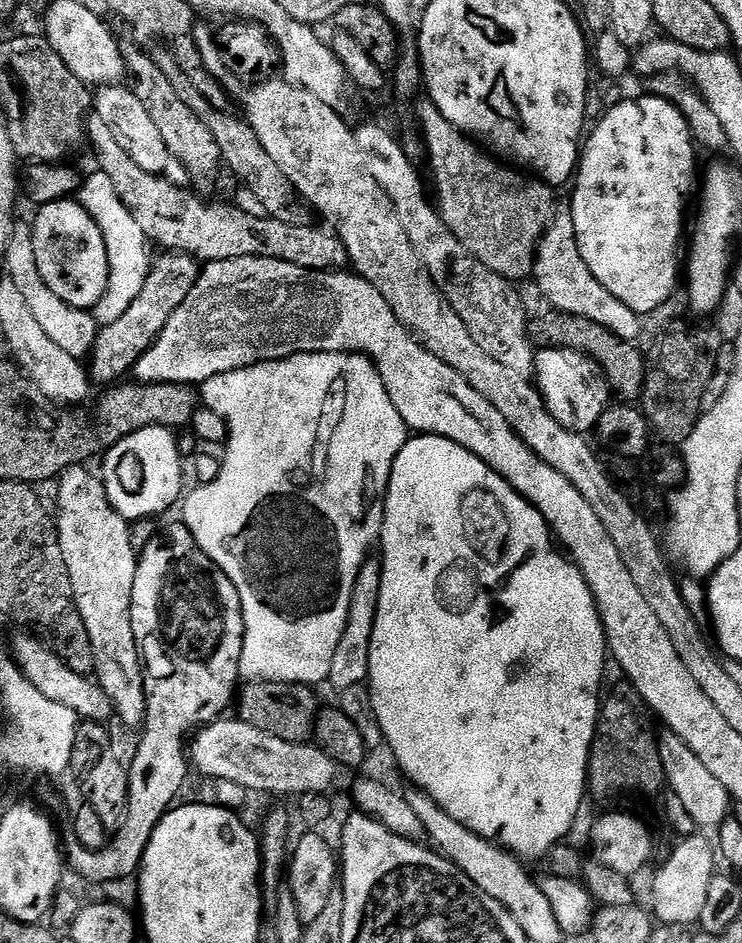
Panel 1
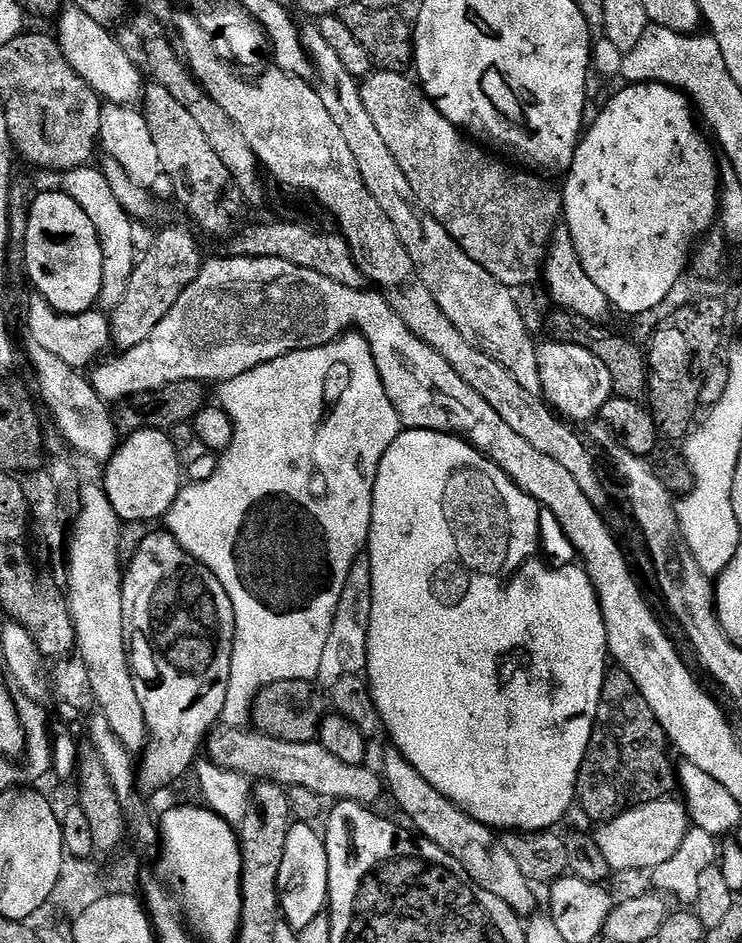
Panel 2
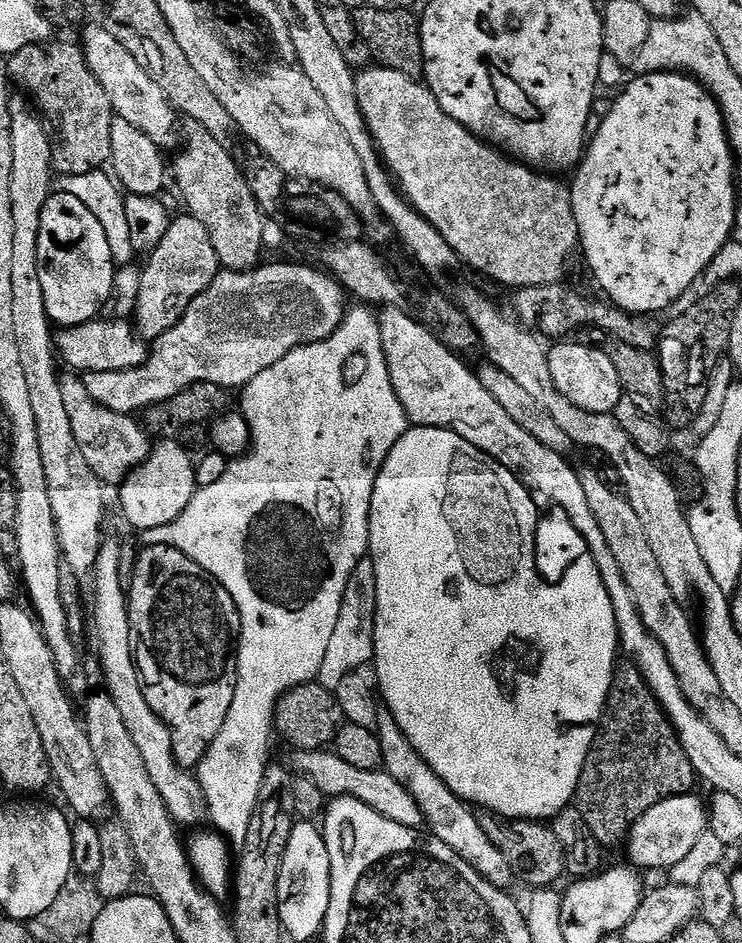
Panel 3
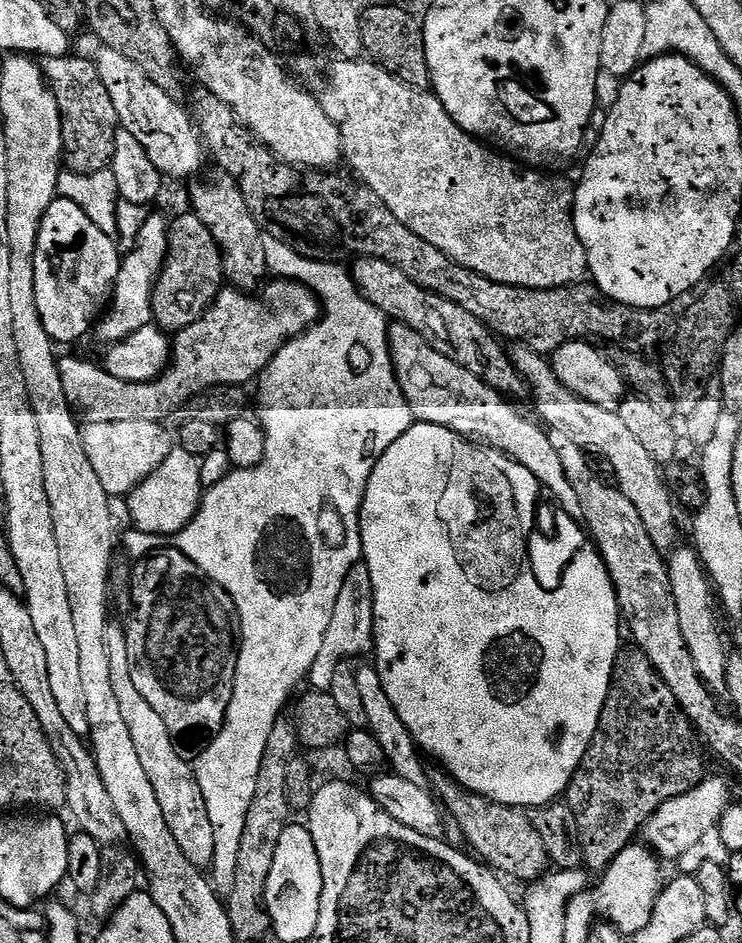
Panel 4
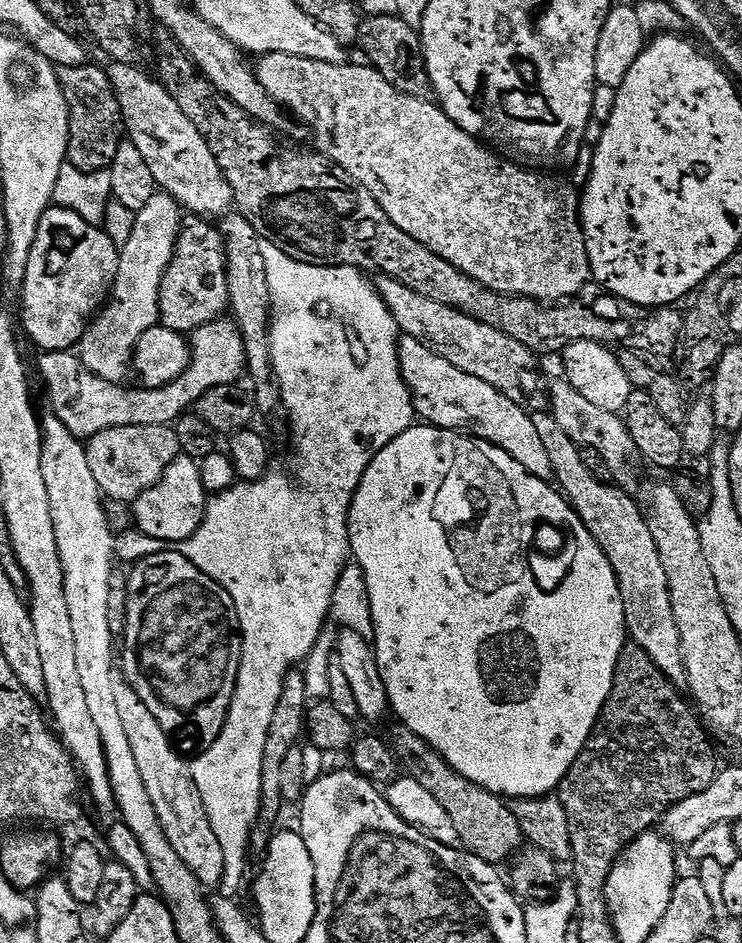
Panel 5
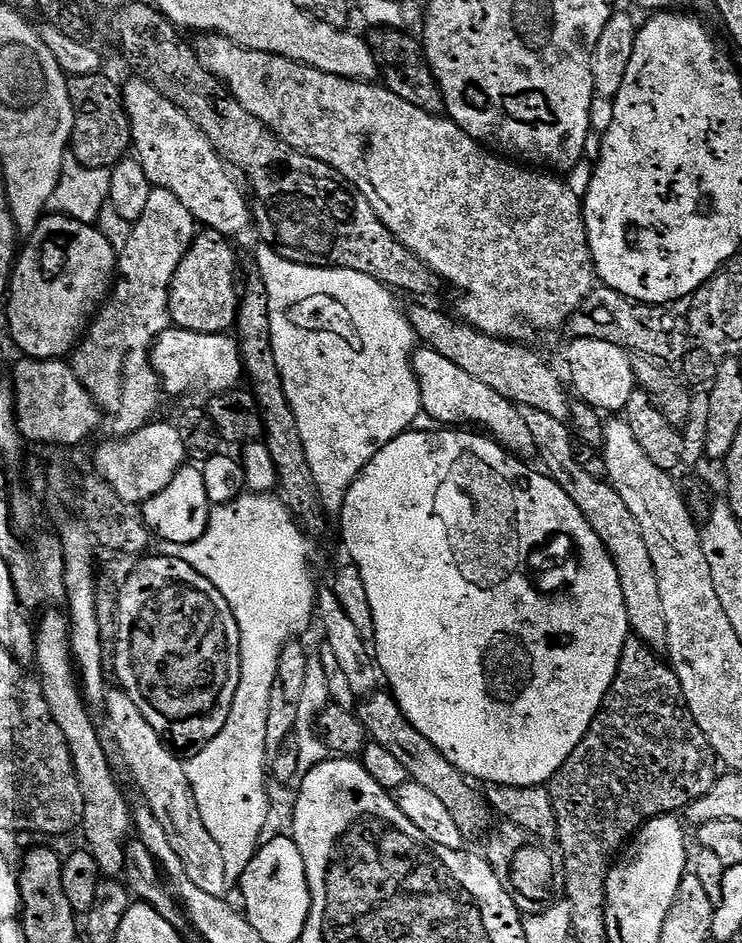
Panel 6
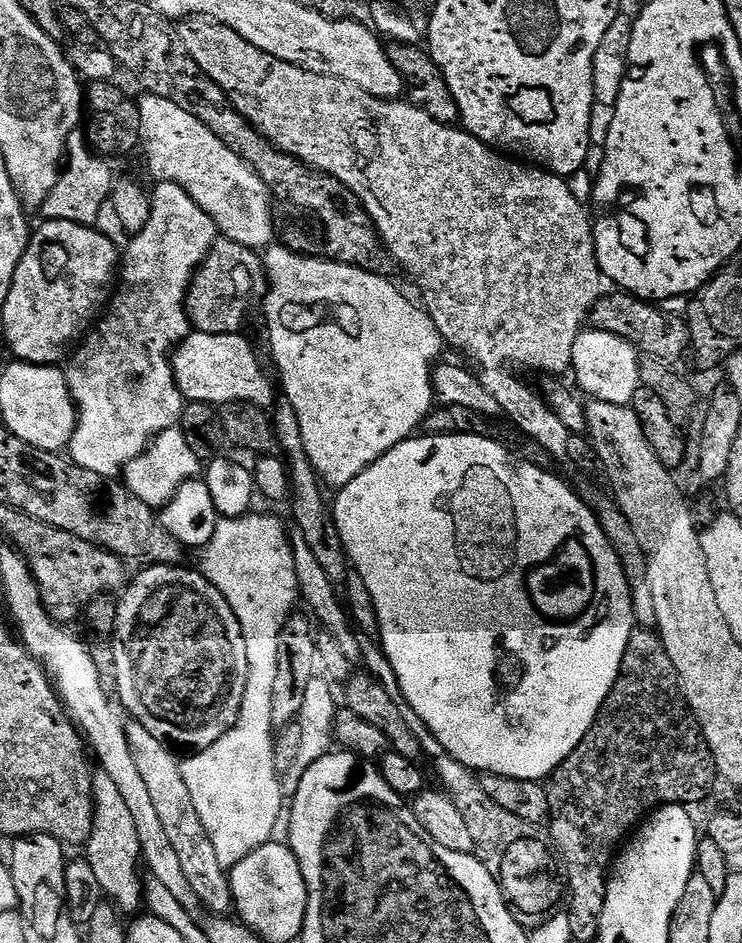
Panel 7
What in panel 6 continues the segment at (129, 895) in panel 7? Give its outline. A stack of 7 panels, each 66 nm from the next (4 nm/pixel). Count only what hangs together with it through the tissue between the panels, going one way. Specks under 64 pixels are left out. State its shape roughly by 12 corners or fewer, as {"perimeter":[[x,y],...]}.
{"perimeter":[[63,611],[35,625],[34,668],[74,758],[82,833],[124,871],[133,805],[87,712]]}

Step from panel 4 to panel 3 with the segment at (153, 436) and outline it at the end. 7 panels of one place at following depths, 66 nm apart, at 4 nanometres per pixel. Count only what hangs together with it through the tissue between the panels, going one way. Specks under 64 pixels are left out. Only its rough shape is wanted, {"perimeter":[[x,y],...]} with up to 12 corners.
{"perimeter":[[76,374],[62,403],[90,470],[119,486],[154,444],[135,415],[102,406]]}

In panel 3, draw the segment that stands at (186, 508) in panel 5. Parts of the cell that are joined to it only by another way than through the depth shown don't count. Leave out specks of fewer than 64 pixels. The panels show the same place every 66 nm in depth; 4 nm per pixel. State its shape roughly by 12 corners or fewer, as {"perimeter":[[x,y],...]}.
{"perimeter":[[164,438],[119,485],[132,528],[172,524],[197,490],[193,457]]}

